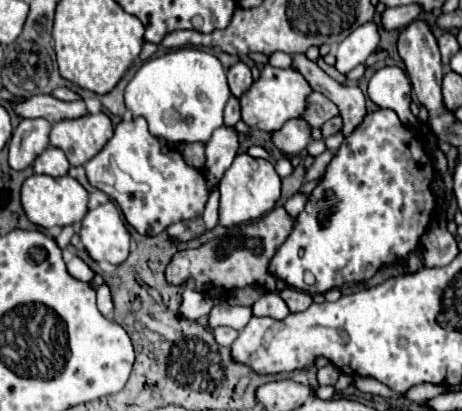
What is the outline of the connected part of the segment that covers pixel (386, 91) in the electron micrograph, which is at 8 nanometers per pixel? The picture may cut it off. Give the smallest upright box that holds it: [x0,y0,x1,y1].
[368,67,416,129]

